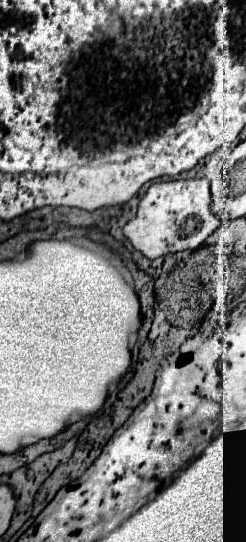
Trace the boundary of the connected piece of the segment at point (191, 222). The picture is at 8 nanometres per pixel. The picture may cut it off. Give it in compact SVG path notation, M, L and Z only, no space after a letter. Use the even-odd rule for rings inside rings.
M172 179L150 185L138 205L138 215L126 223L124 235L146 257L156 259L168 253L200 247L222 221L210 213L210 181L208 179Z

